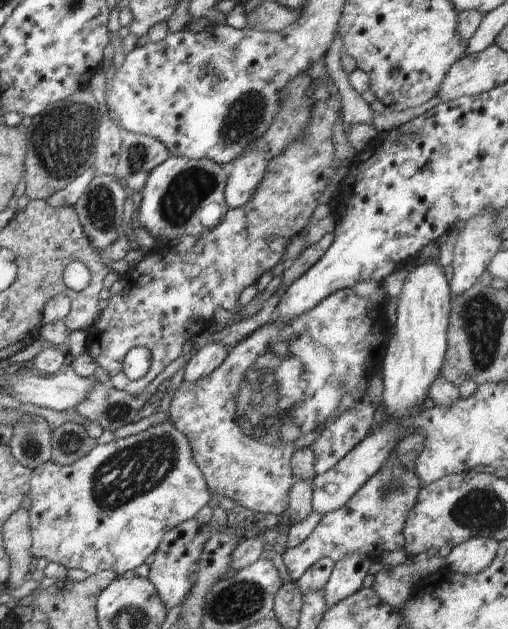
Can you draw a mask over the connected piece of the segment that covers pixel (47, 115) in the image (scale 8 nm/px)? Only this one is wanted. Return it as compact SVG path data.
M82 88L66 100L49 104L40 114L32 117L32 125L27 129L23 176L25 193L30 201L46 200L68 187L84 171L93 168L102 116L94 95L87 88Z

